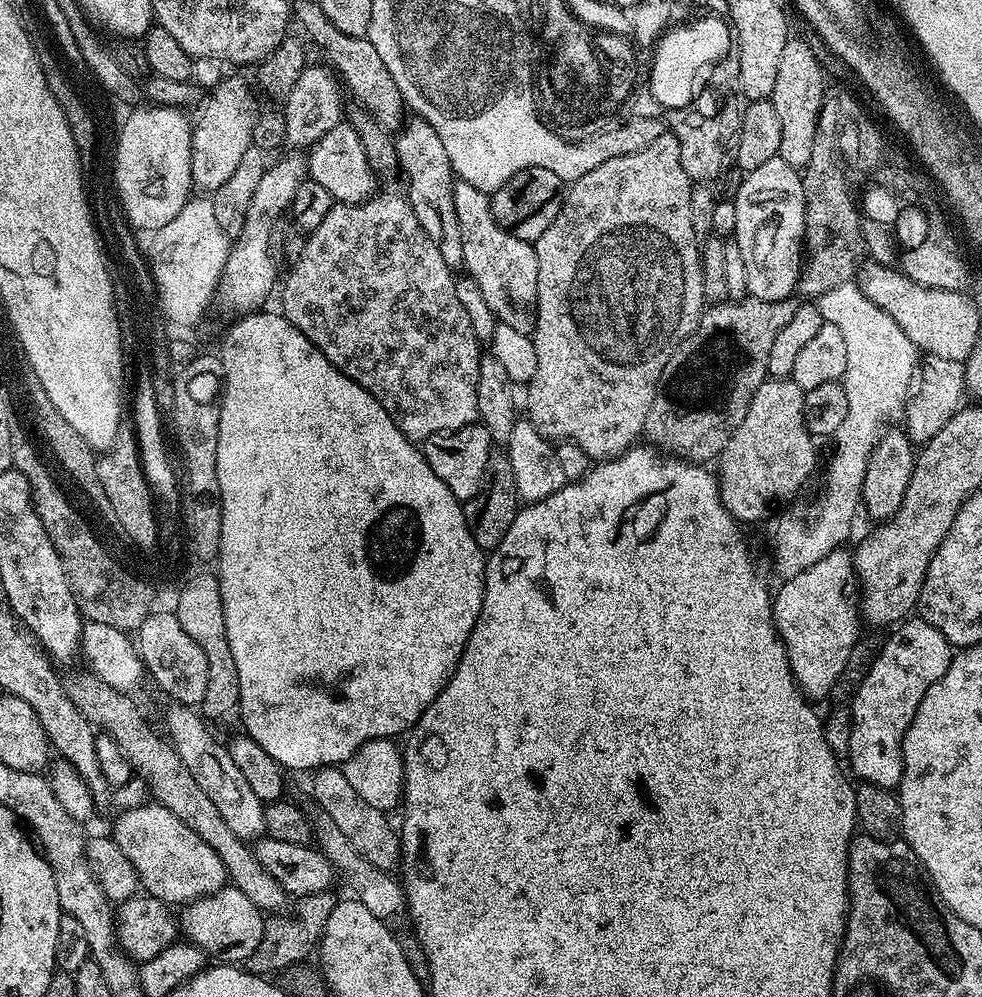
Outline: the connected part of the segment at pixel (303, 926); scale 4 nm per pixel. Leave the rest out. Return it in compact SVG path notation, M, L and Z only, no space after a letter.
M326 891L299 897L295 901L296 913L293 916L269 915L264 926L262 942L258 942L258 950L254 950L250 958L242 961L244 971L268 978L280 973L286 966L294 966L307 961L311 957L308 955L311 952L313 955L317 951L320 938L324 935L326 922L338 902L337 897L332 897L332 895L331 891Z

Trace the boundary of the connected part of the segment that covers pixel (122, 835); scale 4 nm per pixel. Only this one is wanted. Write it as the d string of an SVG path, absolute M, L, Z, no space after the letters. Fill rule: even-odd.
M145 802L137 808L125 808L119 815L110 831L111 839L115 840L118 850L130 858L139 887L147 895L169 906L183 906L225 887L222 858L218 858L178 814L170 814L161 804Z

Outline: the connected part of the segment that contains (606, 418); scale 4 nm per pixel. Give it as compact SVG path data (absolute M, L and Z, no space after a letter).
M666 130L642 150L609 155L602 162L602 166L594 166L590 174L582 174L582 178L571 181L558 210L558 218L554 218L550 226L546 226L544 233L534 241L538 258L538 282L534 327L530 335L534 354L538 354L538 370L534 370L534 378L526 385L526 418L536 427L538 434L542 434L546 439L553 442L573 440L596 462L620 456L625 449L633 447L639 441L636 439L641 439L646 426L646 414L650 414L650 402L654 402L656 397L662 370L670 354L674 354L676 347L696 329L706 307L702 290L701 245L694 234L694 225L690 223L690 194L693 187L694 181L686 174L686 170L682 170L682 154L678 150L678 140L672 132Z

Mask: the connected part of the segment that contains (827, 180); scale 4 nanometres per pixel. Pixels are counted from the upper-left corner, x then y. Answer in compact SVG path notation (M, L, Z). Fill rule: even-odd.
M829 87L818 114L814 150L800 177L804 191L803 251L806 255L800 269L798 292L804 298L818 298L857 275L862 264L862 217L857 193L852 193L848 168L875 169L884 160L883 156L884 136L868 117L867 110L846 89Z

